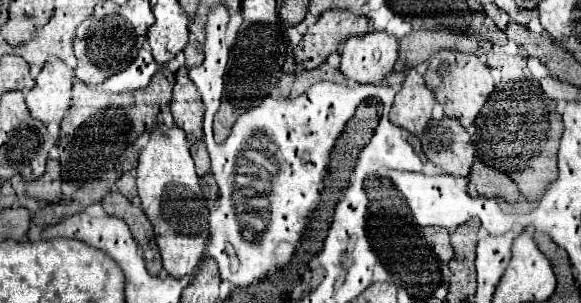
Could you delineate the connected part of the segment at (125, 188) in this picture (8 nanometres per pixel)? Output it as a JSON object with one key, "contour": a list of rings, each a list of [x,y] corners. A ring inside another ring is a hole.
{"contour":[[[134,171],[124,173],[124,175],[118,179],[116,187],[118,187],[118,191],[120,191],[126,199],[134,201],[134,199],[138,197],[138,193],[136,193],[136,173],[134,173]]]}

